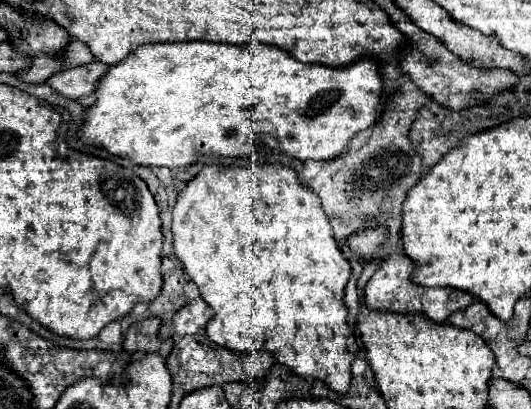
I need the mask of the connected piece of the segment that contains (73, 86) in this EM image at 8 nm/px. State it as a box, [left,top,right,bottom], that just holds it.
[48,62,108,100]

